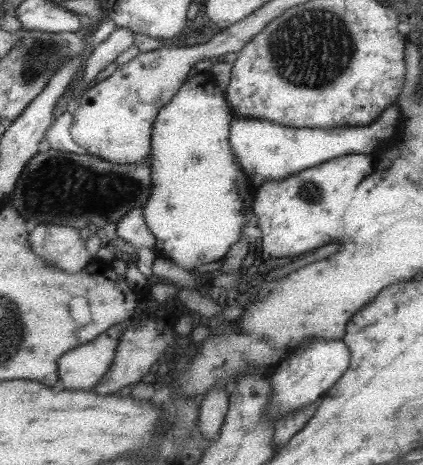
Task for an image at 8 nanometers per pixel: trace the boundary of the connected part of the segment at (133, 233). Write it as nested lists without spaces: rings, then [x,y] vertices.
[[[135,207],[117,224],[118,236],[133,248],[149,248],[154,250],[155,238],[142,217],[142,209]]]

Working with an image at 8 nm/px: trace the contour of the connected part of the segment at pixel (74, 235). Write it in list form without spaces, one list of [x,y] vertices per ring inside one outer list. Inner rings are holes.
[[[37,224],[30,234],[31,248],[49,266],[61,268],[70,273],[97,267],[91,264],[92,249],[89,240],[81,238],[81,232],[72,226],[58,224]]]

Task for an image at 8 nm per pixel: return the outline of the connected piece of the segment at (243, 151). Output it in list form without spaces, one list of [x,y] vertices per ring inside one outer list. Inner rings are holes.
[[[387,106],[387,110],[383,110],[383,118],[379,118],[379,122],[370,122],[367,126],[323,128],[323,130],[293,128],[281,126],[276,122],[267,122],[265,119],[235,116],[231,121],[230,145],[235,160],[245,170],[250,183],[256,186],[257,190],[262,182],[280,181],[290,174],[346,154],[367,154],[381,138],[391,136],[393,122],[395,128],[399,128],[397,124],[400,124],[400,121],[401,115],[397,112],[397,106],[395,106],[395,114],[393,114],[393,106]]]

